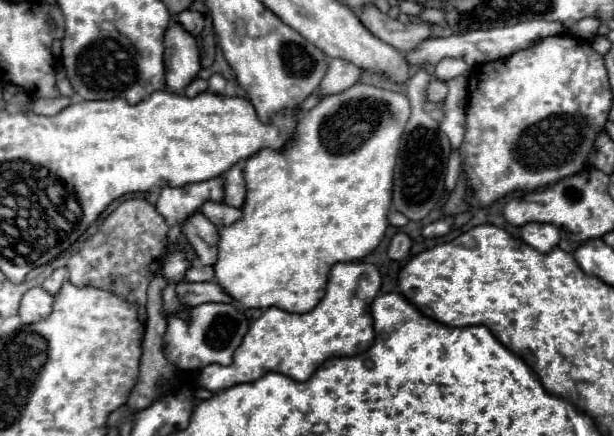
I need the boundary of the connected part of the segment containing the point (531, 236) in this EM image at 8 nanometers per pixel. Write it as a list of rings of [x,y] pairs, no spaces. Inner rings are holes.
[[[527,223],[521,227],[521,239],[541,253],[549,253],[559,243],[559,229],[551,223]]]

